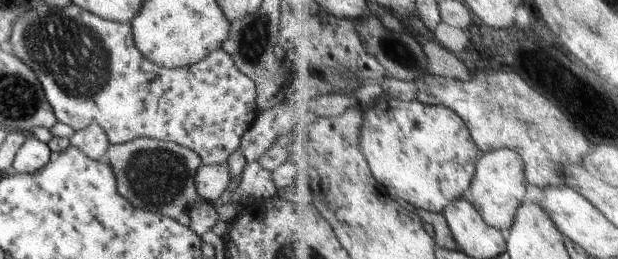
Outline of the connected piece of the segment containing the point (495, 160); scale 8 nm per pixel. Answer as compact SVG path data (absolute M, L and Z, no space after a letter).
M495 149L481 156L466 197L476 204L491 226L507 232L516 222L517 211L525 202L527 182L524 158L513 149Z

